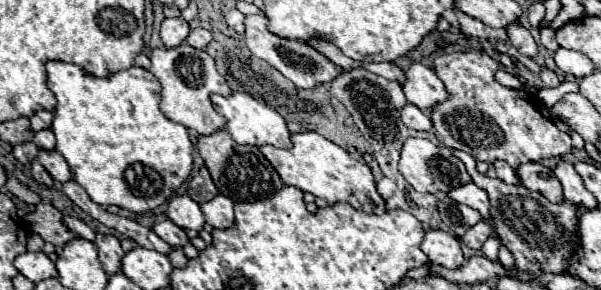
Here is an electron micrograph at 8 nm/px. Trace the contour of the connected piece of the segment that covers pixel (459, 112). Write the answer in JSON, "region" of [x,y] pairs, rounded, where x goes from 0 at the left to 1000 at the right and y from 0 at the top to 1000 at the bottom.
{"region":[[[805,176],[735,183],[722,203],[722,245],[749,321],[745,348],[725,362],[715,390],[725,472],[742,507],[769,514],[812,569],[835,548],[852,583],[879,555],[935,541],[952,521],[948,466],[922,431],[908,362],[892,328],[869,307],[845,307],[822,272],[829,210]]]}

